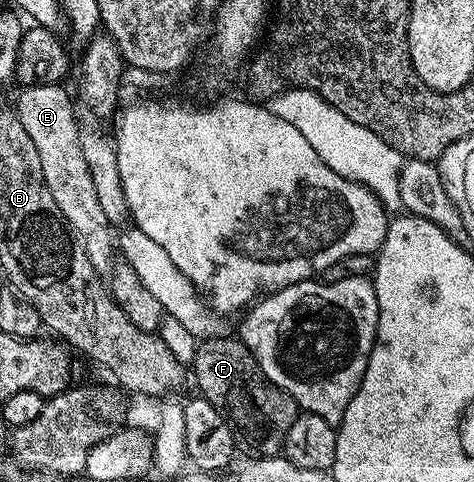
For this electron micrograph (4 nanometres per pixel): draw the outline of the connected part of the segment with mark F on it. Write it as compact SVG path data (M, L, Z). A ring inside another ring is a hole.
M222 335L206 336L197 341L194 361L191 364L191 377L197 380L196 392L205 397L233 426L234 438L246 449L253 453L254 458L275 457L282 452L285 436L299 414L298 407L279 387L275 387L261 374L256 359L247 351L247 347L236 336L221 337Z

